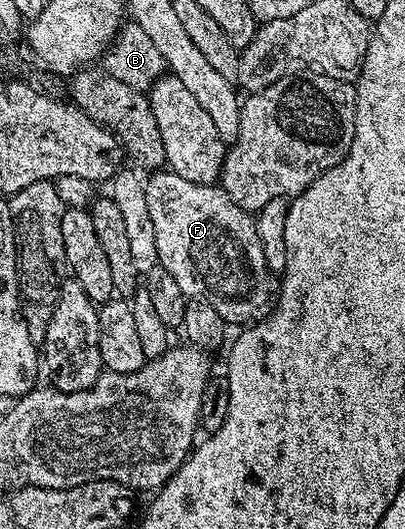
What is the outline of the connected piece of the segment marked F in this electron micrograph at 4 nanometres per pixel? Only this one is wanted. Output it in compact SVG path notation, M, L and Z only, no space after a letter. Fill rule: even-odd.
M169 169L155 170L149 177L151 177L151 179L148 179L146 183L148 213L152 217L152 229L156 229L156 253L158 254L160 266L164 269L168 269L168 273L172 273L172 278L175 279L176 285L180 285L180 289L187 297L192 299L206 299L208 305L215 307L216 313L220 313L220 317L224 317L224 321L227 325L234 325L234 323L246 325L251 321L266 318L276 306L276 279L264 257L260 233L256 233L255 216L251 214L251 212L241 208L240 205L233 203L225 191L222 190L221 186L211 185L209 183L189 183L188 181L184 181L184 177L180 177Z

